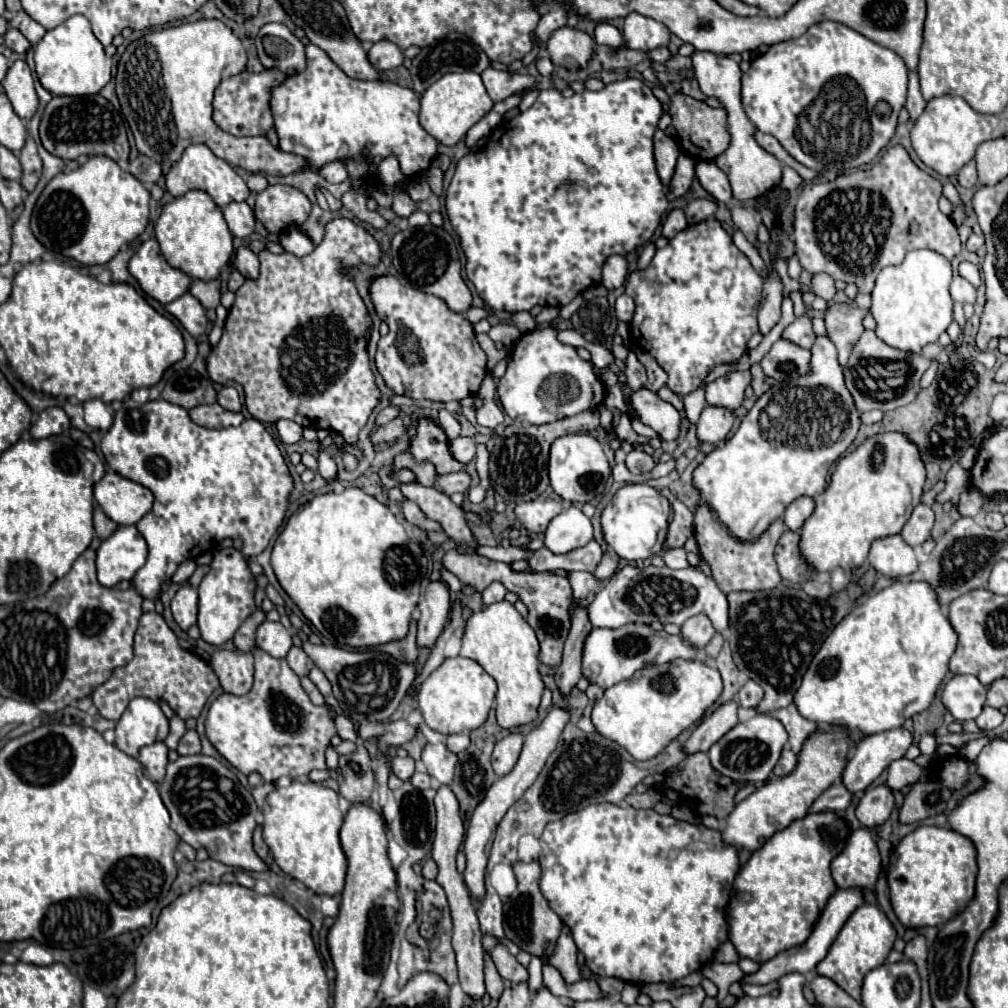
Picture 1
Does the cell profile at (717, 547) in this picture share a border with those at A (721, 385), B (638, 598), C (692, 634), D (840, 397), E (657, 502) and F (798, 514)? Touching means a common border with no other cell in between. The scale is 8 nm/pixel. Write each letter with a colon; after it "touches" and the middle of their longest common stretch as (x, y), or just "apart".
A: apart
B: touches (718, 585)
C: apart
D: touches (730, 532)
E: apart
F: touches (784, 523)

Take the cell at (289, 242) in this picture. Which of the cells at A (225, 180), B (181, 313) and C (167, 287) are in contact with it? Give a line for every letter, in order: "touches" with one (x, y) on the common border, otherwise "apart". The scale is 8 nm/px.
A: apart
B: apart
C: apart

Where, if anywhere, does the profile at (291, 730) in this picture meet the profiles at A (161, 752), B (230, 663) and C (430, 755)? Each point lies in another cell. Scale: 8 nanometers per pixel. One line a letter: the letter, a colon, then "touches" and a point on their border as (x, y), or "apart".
A: apart
B: touches (252, 683)
C: apart

